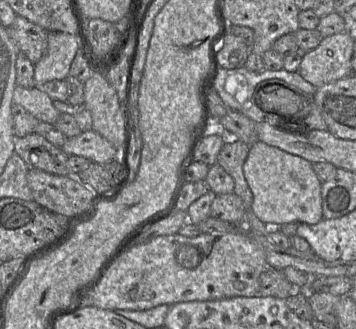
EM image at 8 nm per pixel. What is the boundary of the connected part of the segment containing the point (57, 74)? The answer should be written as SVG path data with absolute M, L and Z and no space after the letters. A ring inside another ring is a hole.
M49 32L46 54L34 64L35 85L43 85L52 80L65 80L79 50L79 39L75 34Z

